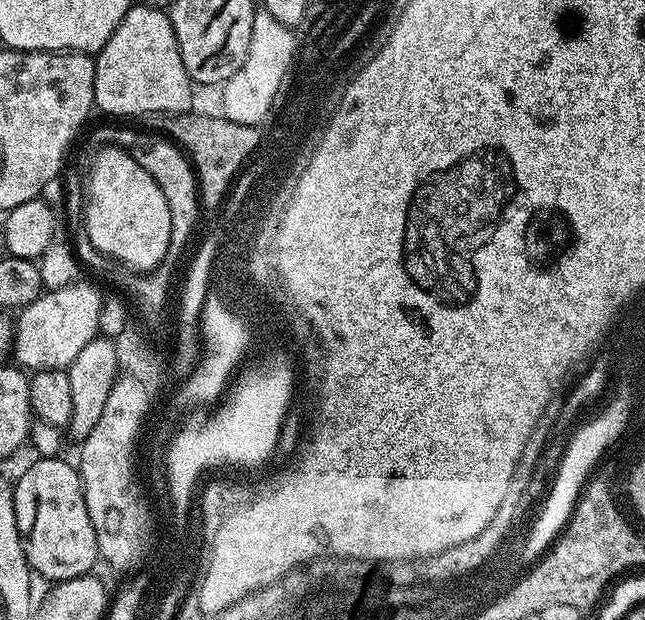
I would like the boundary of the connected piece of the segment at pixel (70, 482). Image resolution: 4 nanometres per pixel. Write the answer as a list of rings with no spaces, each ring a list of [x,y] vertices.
[[[36,458],[36,461],[14,480],[14,518],[18,522],[18,534],[22,542],[28,567],[37,577],[45,576],[48,582],[59,582],[87,576],[93,571],[92,563],[97,563],[96,535],[90,526],[90,514],[86,514],[84,488],[80,484],[80,473],[64,461],[64,458]]]

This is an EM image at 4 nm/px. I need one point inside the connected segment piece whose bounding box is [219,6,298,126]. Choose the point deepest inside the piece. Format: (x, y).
(247, 96)

